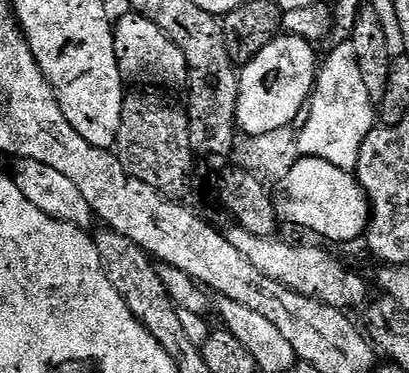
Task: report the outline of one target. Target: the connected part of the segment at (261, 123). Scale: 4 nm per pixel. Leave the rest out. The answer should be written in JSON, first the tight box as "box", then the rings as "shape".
{"box":[234,34,320,136],"shape":[[[279,34],[241,65],[242,77],[236,80],[238,105],[234,108],[234,119],[246,136],[270,134],[281,127],[293,125],[303,115],[320,67],[319,57],[314,57],[314,50],[315,45],[304,38]]]}

